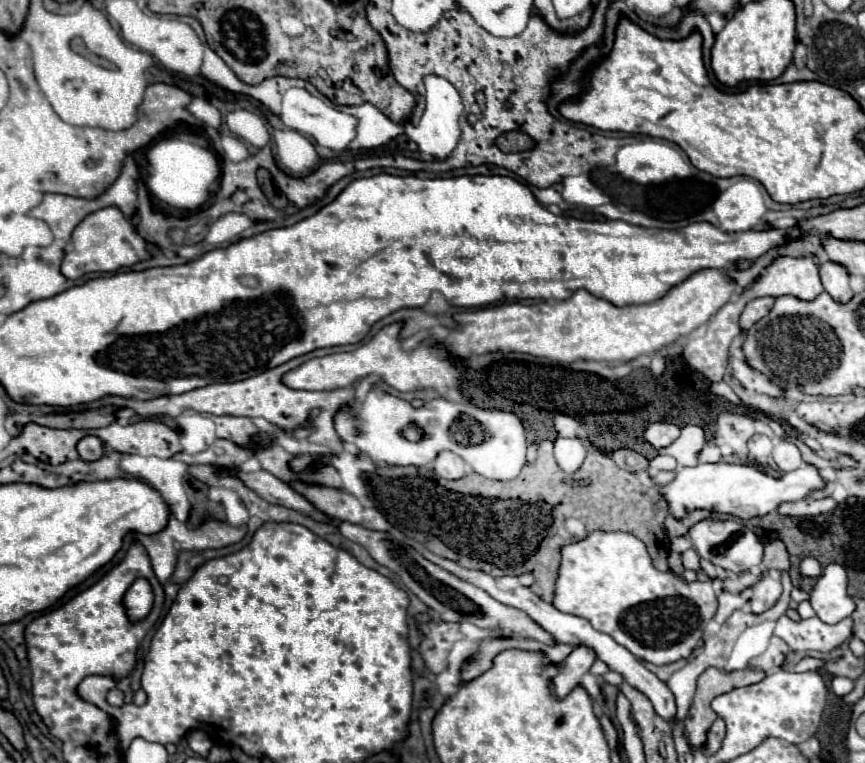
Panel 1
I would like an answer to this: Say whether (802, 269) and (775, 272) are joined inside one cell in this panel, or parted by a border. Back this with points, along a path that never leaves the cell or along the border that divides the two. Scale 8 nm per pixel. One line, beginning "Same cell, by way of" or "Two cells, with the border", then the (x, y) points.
Same cell, by way of (790, 275)

